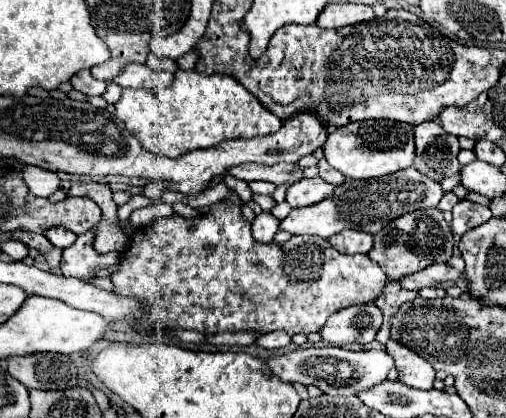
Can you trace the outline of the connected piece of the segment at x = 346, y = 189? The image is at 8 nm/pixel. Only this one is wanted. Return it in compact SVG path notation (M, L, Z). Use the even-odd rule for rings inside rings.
M408 167L404 171L384 175L380 179L346 179L340 187L328 195L328 199L302 207L302 209L292 209L286 219L282 219L280 229L292 233L292 235L314 235L328 239L344 229L358 229L366 233L378 233L384 229L392 219L398 219L400 215L406 215L416 209L432 209L438 207L444 191L438 181L422 175L414 167Z

